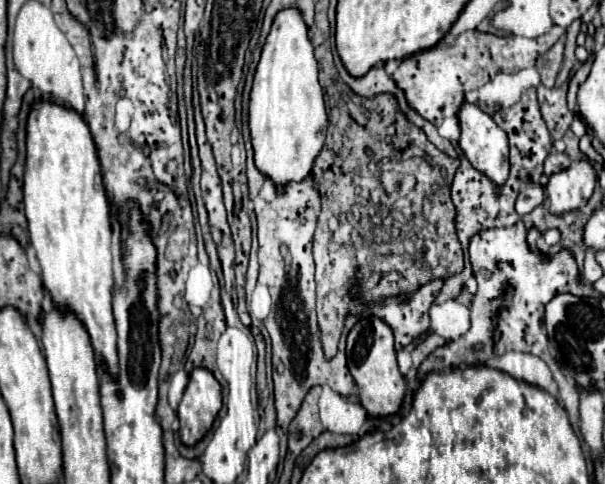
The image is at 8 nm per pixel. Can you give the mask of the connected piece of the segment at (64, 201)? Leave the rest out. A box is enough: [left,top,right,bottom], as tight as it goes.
[23,99,117,375]

